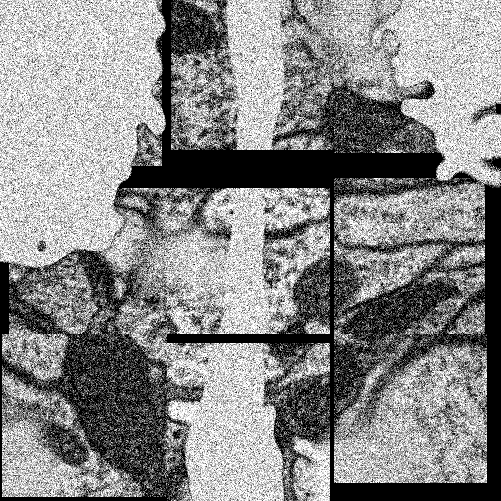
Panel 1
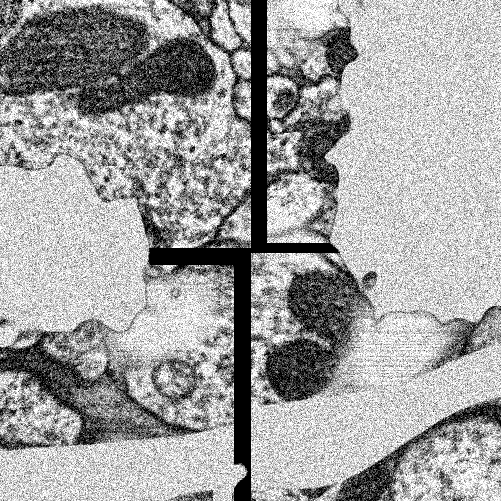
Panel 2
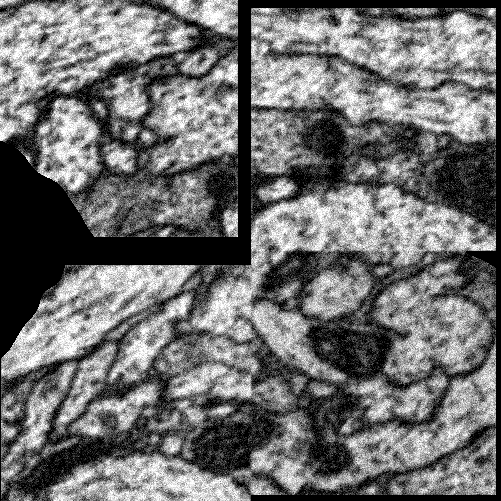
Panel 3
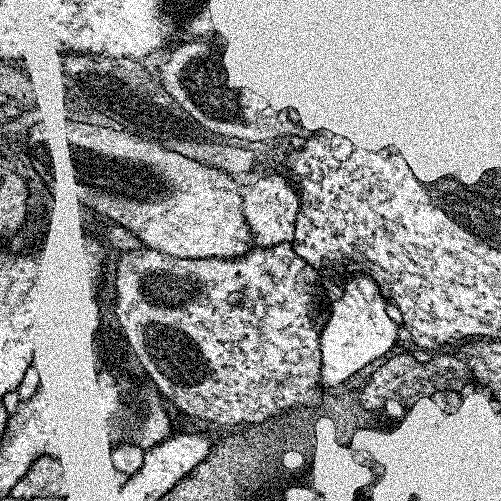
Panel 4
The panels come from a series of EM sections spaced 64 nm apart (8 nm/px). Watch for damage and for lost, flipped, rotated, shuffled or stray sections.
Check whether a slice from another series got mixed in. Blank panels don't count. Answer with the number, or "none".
3

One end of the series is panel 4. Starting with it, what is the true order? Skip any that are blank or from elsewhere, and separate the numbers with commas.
4, 2, 1

